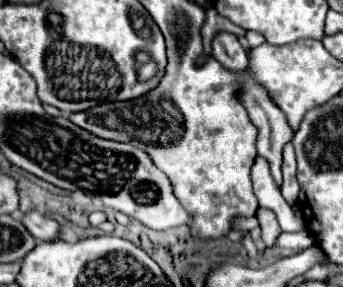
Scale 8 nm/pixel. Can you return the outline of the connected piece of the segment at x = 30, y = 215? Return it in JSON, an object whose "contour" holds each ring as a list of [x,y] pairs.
{"contour":[[[28,210],[22,216],[22,222],[28,228],[28,232],[32,232],[32,236],[36,240],[54,240],[54,238],[58,238],[58,228],[60,228],[58,222],[44,216],[38,210]]]}

